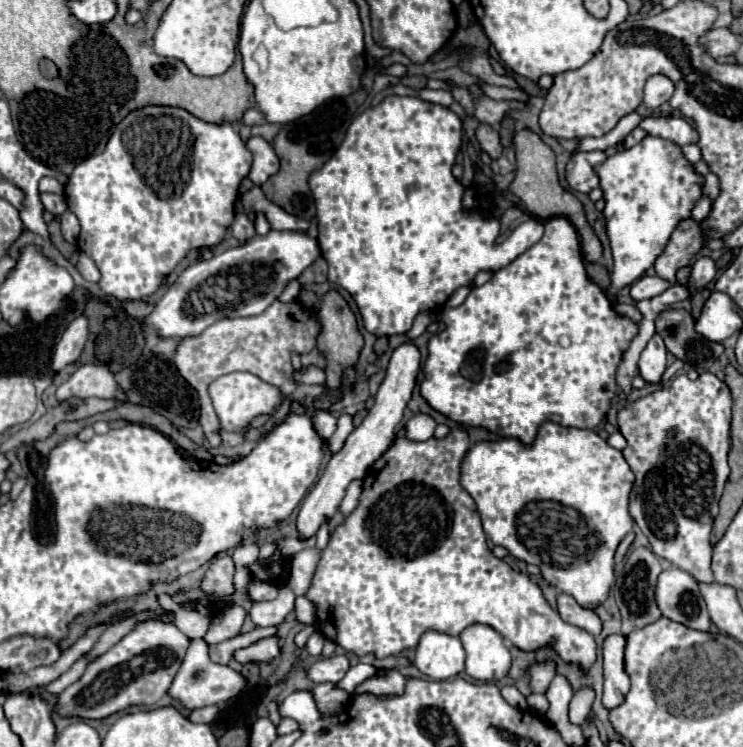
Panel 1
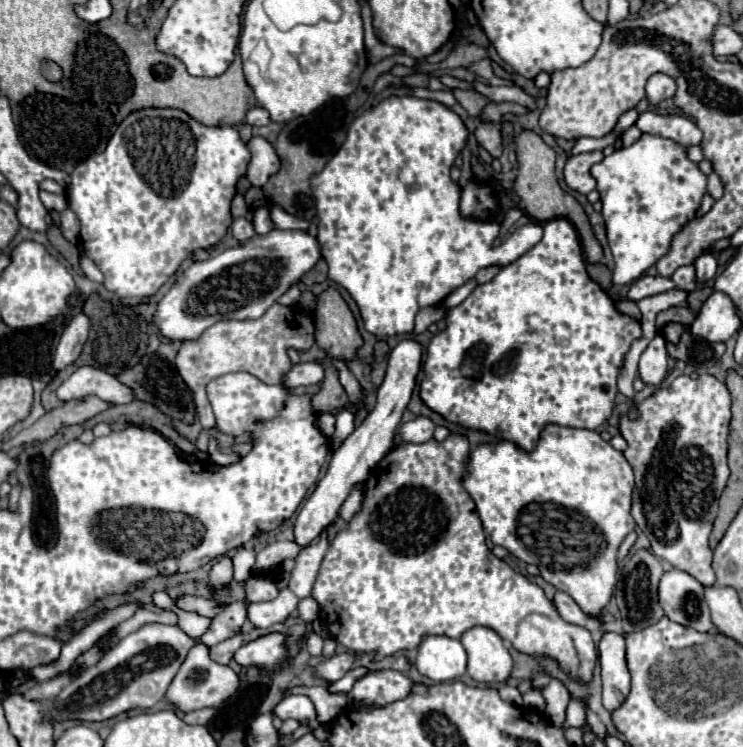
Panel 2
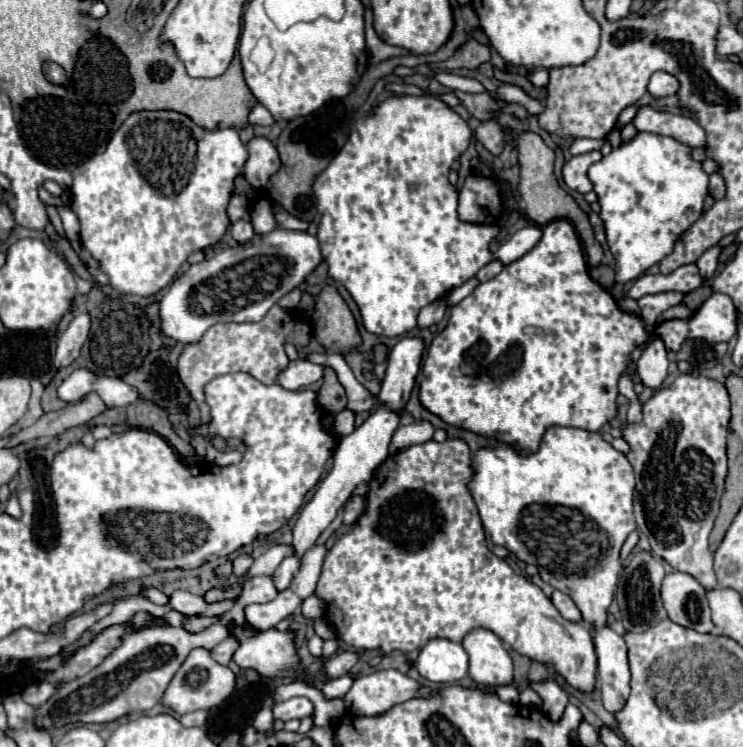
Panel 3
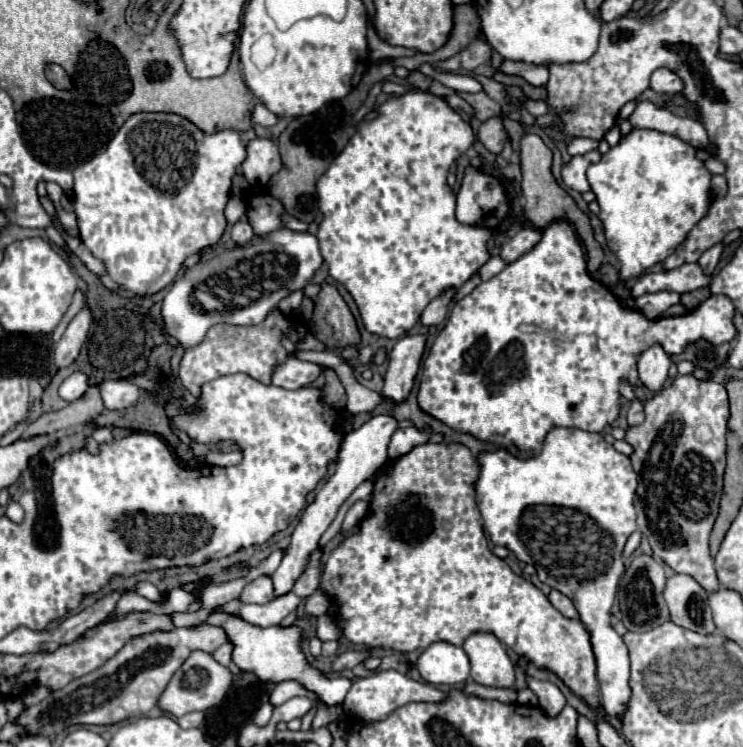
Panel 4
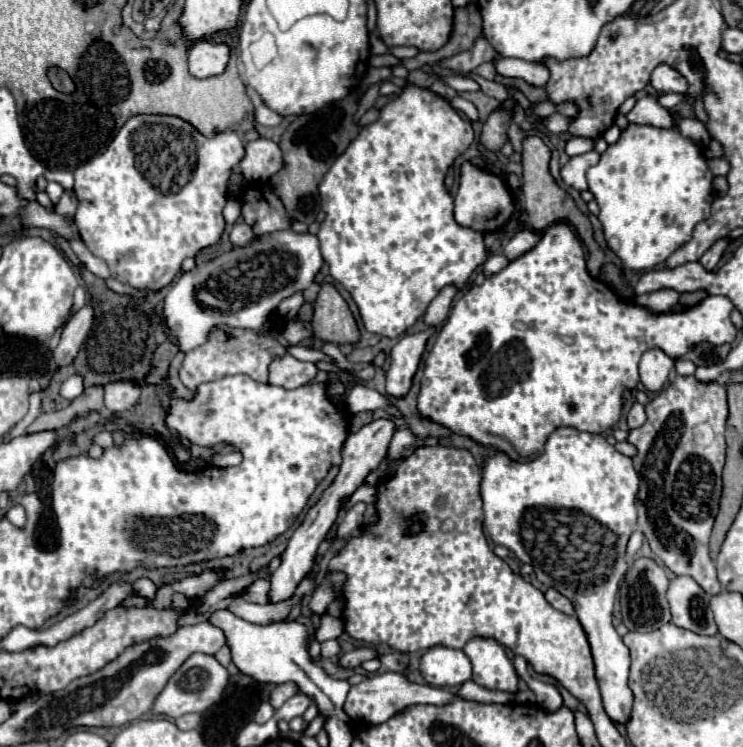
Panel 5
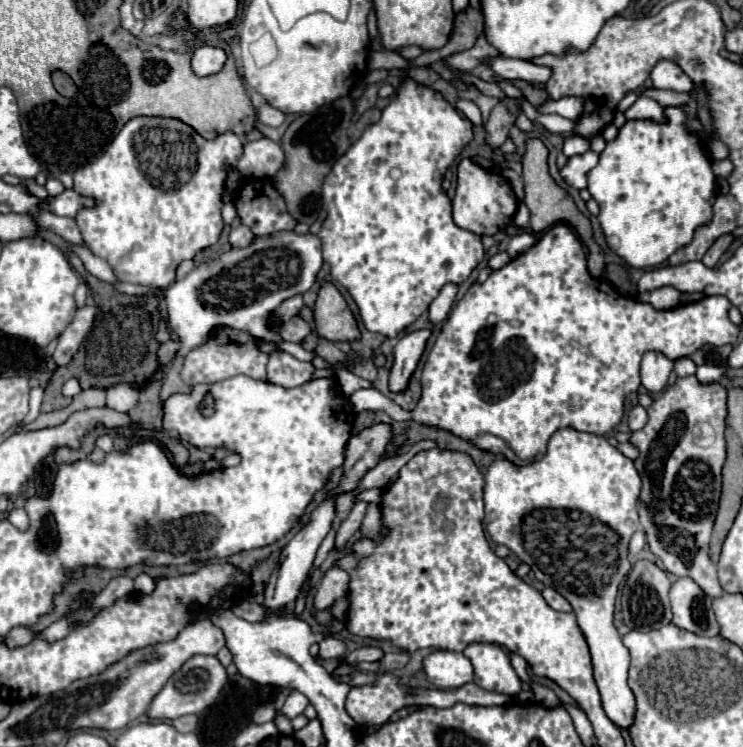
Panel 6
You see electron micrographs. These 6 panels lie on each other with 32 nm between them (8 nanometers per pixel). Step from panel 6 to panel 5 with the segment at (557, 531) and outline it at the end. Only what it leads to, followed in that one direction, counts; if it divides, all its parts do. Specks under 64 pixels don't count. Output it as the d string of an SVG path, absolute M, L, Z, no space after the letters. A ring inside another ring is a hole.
M556 428L544 448L544 454L526 464L510 460L506 454L496 454L486 462L482 472L480 494L484 500L483 530L494 544L510 548L520 562L534 568L536 578L556 588L566 596L576 610L578 622L582 624L588 644L592 650L596 680L602 694L602 704L612 722L626 724L632 712L634 696L628 688L630 654L612 626L612 610L618 594L618 586L628 572L626 544L634 530L638 530L636 516L636 492L640 478L632 466L632 460L620 454L600 434L580 432L576 428Z

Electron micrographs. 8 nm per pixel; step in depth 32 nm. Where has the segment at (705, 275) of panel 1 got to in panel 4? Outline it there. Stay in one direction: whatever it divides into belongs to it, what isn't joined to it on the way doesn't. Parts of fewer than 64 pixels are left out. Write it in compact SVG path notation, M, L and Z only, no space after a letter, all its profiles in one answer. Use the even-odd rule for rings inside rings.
M718 242L718 244L714 244L712 248L708 248L708 250L700 256L698 264L702 266L702 270L704 270L706 274L712 274L712 272L714 272L714 268L716 268L716 264L718 264L718 260L720 260L722 250L724 250L724 244Z

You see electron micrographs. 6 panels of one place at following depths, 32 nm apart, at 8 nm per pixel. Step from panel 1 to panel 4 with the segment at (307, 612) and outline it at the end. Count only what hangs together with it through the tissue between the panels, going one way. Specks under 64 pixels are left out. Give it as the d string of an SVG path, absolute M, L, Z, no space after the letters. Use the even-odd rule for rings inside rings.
M316 590L316 592L308 598L308 602L306 602L306 612L312 614L312 616L322 616L322 614L326 614L330 602L332 602L332 600L330 600L330 596L328 596L326 592Z

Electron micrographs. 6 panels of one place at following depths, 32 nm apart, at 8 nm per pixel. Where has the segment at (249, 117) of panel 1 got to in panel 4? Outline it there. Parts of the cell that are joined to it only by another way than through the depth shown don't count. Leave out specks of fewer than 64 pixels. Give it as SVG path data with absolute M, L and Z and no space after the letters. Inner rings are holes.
M258 104L252 112L252 122L254 124L260 124L260 126L276 126L278 124L278 116L268 112L268 108L264 108L264 104Z

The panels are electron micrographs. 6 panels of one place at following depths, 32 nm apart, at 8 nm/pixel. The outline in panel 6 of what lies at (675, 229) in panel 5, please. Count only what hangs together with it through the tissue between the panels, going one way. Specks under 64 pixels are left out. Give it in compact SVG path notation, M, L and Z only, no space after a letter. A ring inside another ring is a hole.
M666 106L666 122L626 120L612 142L600 152L598 164L588 174L588 190L600 206L600 226L610 250L634 268L654 268L664 264L672 252L688 246L700 224L712 220L712 204L716 200L716 174L712 172L706 144L698 132L688 130L688 110L684 106Z

